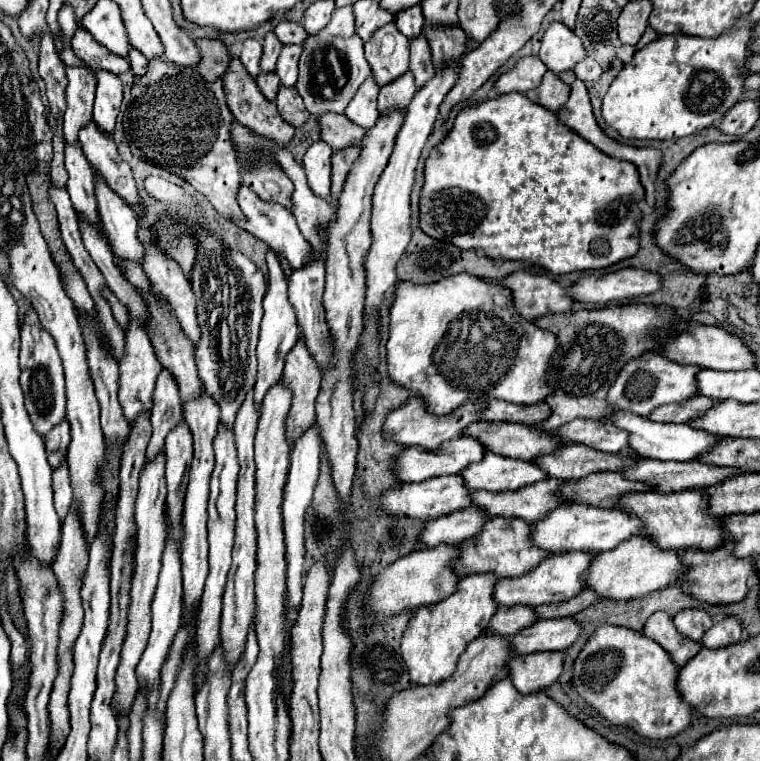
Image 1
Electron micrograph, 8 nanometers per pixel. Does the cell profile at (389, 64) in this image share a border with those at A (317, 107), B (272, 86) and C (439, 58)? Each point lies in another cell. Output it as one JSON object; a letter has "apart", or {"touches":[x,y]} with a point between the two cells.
{"A":{"touches":[366,59]},"B":"apart","C":"apart"}

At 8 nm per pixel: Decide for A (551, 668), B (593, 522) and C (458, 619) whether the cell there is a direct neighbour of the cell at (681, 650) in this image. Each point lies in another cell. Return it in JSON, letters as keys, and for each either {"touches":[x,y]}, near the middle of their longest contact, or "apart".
{"A":"apart","B":"apart","C":"apart"}

